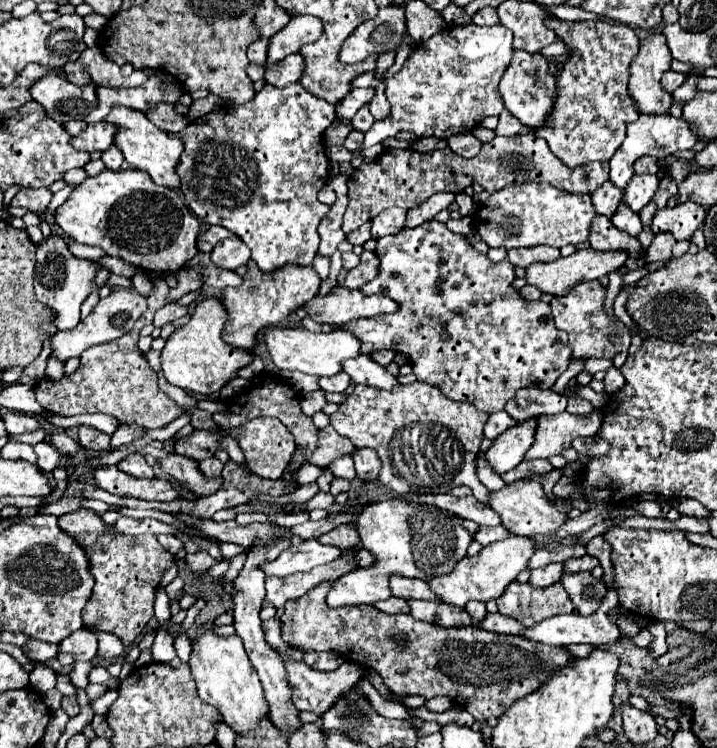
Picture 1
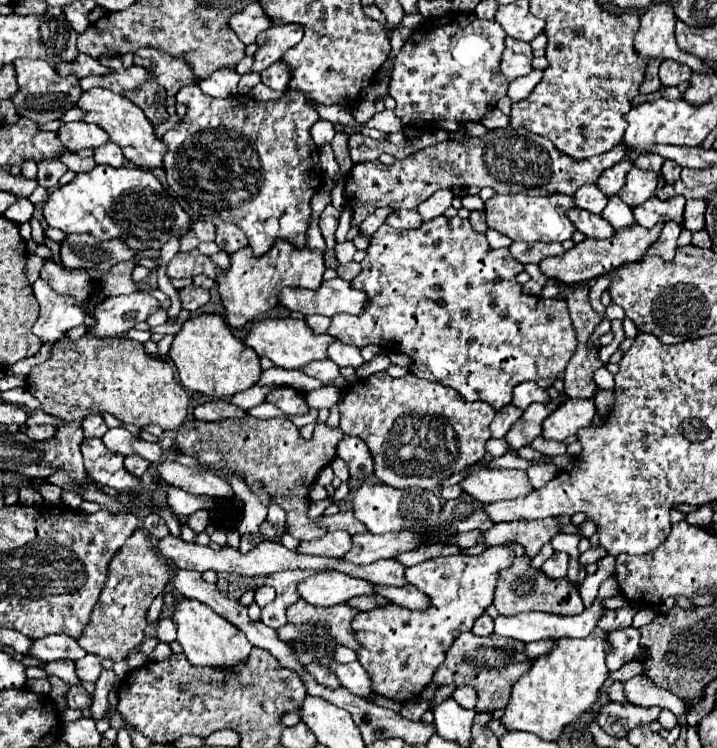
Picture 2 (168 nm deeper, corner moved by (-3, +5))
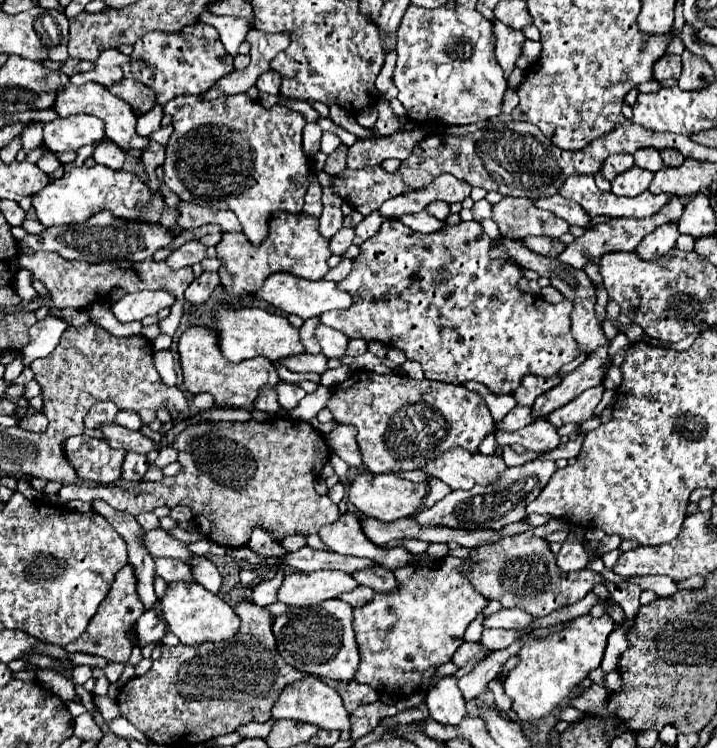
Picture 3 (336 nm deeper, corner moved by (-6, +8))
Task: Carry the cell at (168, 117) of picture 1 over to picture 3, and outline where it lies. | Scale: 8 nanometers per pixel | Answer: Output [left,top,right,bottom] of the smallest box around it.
[107,79,155,113]

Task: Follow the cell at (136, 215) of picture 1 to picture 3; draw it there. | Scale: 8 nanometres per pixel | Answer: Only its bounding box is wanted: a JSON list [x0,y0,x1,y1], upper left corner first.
[33,165,165,227]

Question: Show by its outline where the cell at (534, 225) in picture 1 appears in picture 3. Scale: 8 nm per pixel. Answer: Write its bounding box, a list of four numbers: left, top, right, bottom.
[491,197,569,237]

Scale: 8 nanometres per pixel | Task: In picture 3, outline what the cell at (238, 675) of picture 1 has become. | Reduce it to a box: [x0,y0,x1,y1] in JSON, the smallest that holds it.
[159,581,239,645]

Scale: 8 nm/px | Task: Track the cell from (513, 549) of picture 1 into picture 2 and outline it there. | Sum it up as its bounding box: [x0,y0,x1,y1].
[352,544,516,704]

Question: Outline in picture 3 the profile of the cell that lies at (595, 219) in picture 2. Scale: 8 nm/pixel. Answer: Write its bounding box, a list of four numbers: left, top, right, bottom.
[535,195,589,227]

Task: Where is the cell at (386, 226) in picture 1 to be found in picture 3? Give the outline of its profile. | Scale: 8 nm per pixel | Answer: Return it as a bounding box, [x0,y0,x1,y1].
[401,211,445,233]

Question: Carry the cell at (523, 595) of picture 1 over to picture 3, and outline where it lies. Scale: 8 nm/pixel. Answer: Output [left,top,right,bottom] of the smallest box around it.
[459,531,605,617]

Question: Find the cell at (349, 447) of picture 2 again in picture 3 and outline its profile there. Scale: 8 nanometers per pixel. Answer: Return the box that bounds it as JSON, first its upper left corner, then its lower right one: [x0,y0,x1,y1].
[325,423,363,469]

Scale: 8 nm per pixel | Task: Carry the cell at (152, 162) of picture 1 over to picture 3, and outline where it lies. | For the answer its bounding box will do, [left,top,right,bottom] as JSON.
[53,83,149,151]

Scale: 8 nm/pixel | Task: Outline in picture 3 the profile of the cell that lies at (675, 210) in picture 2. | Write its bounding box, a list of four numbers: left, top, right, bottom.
[559,173,669,219]

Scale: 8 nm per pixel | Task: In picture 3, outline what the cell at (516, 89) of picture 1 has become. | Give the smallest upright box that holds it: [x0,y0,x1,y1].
[493,19,525,77]

